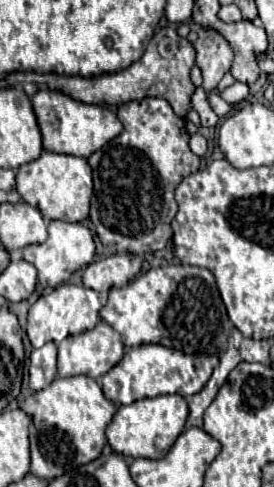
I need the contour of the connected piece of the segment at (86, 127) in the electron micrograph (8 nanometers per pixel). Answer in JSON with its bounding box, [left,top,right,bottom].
[31,90,123,158]

